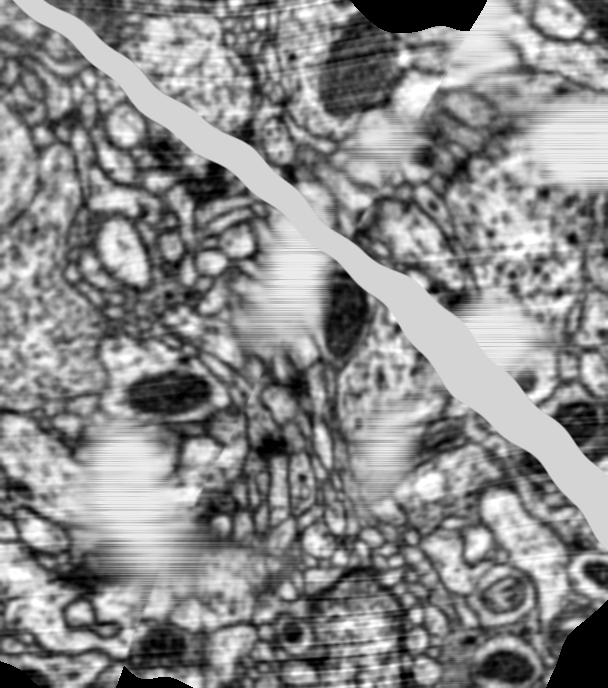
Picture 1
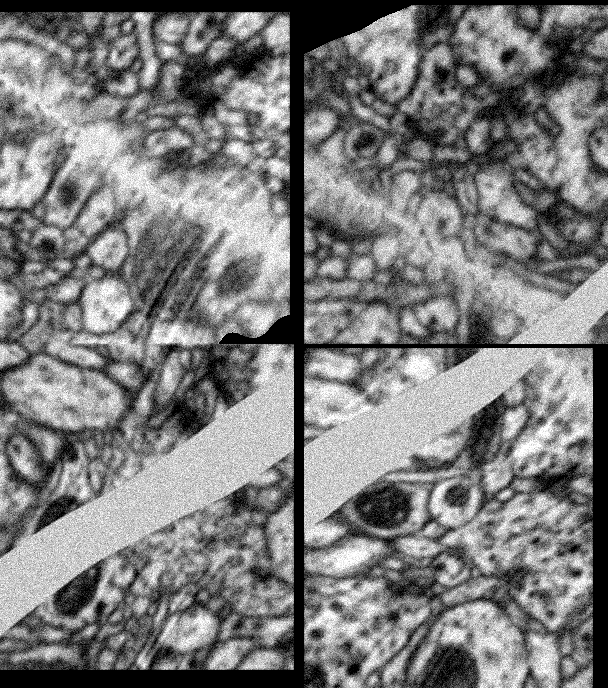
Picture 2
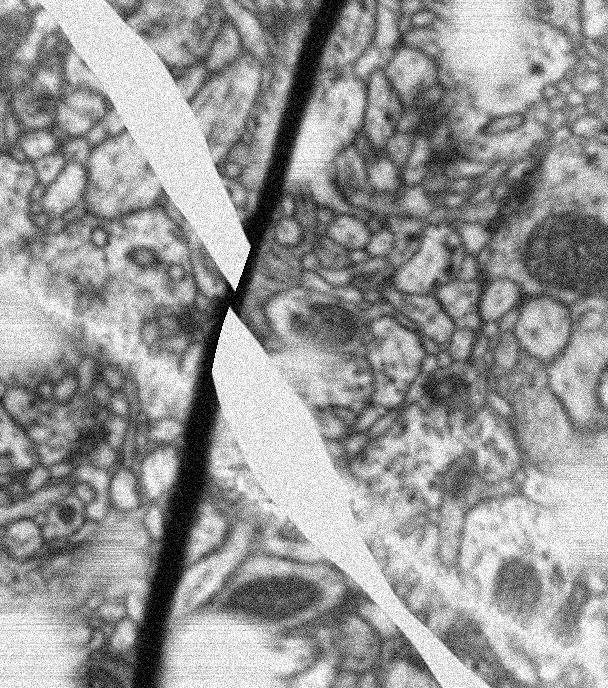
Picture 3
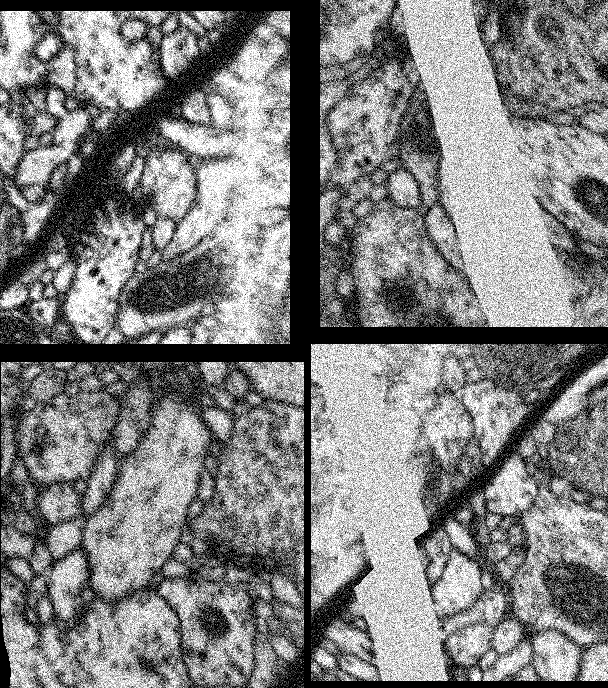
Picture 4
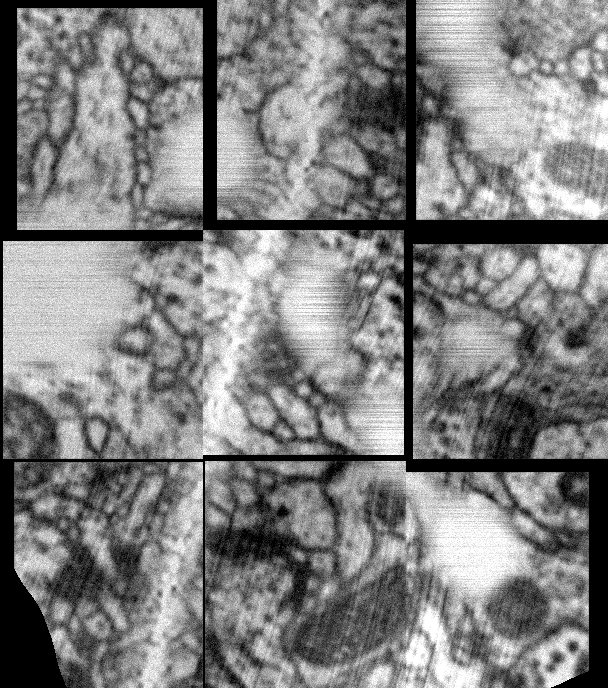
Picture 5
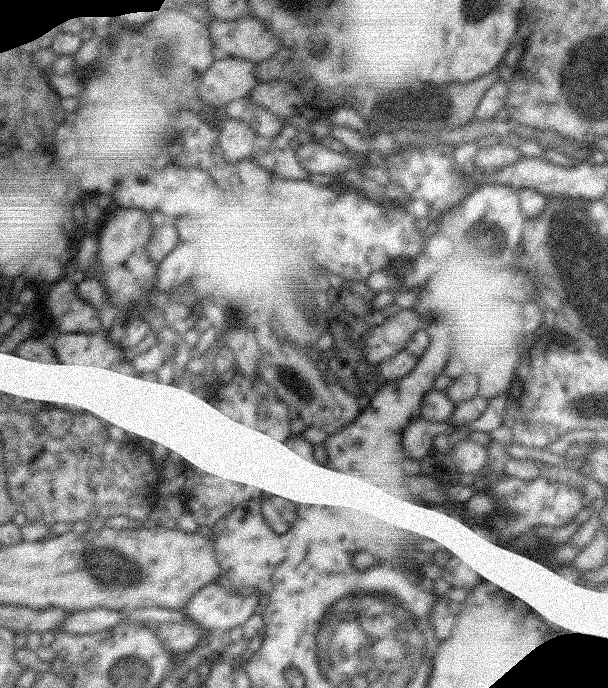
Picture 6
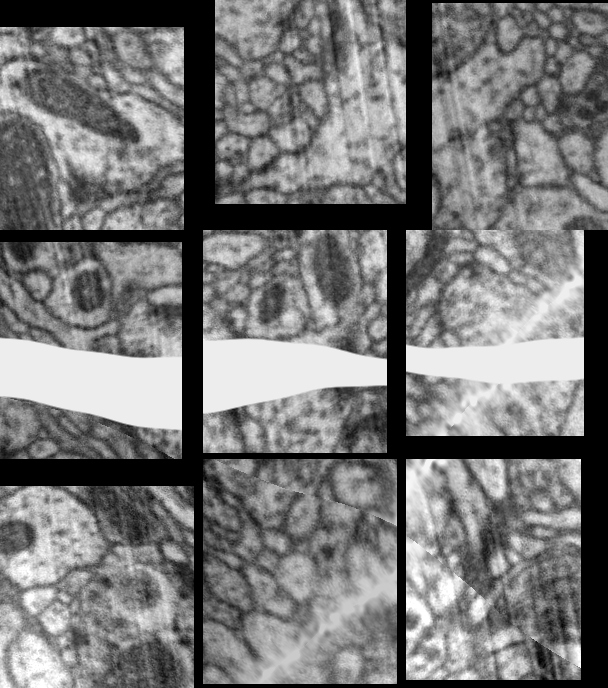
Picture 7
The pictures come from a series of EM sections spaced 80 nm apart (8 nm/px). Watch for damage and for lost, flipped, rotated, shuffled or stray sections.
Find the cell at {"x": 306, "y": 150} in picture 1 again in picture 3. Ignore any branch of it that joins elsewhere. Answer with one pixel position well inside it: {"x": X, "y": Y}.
{"x": 425, "y": 310}

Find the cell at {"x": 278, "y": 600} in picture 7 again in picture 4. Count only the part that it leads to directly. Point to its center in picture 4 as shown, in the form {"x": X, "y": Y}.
{"x": 511, "y": 665}

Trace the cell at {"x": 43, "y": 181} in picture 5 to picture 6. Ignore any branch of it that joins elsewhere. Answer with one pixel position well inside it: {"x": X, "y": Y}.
{"x": 94, "y": 620}

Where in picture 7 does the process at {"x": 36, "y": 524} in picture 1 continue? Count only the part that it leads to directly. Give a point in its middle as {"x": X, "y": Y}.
{"x": 538, "y": 161}

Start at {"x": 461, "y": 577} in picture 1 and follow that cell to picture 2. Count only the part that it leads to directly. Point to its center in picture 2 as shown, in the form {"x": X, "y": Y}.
{"x": 370, "y": 330}

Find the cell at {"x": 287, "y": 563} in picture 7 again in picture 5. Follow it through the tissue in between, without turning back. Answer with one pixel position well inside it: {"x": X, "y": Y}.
{"x": 499, "y": 265}

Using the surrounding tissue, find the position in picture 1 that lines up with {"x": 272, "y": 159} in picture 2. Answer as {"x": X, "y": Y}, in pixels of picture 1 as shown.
{"x": 257, "y": 37}

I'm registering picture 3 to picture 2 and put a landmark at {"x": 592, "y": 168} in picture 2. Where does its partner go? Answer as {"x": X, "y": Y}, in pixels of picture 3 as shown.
{"x": 158, "y": 274}

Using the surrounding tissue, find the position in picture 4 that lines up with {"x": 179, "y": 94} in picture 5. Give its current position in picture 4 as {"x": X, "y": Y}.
{"x": 268, "y": 420}

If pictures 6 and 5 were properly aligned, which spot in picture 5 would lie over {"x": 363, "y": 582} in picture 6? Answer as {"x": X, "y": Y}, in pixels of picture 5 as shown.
{"x": 72, "y": 435}

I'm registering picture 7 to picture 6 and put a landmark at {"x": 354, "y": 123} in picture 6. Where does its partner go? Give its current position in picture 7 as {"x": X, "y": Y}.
{"x": 166, "y": 542}

